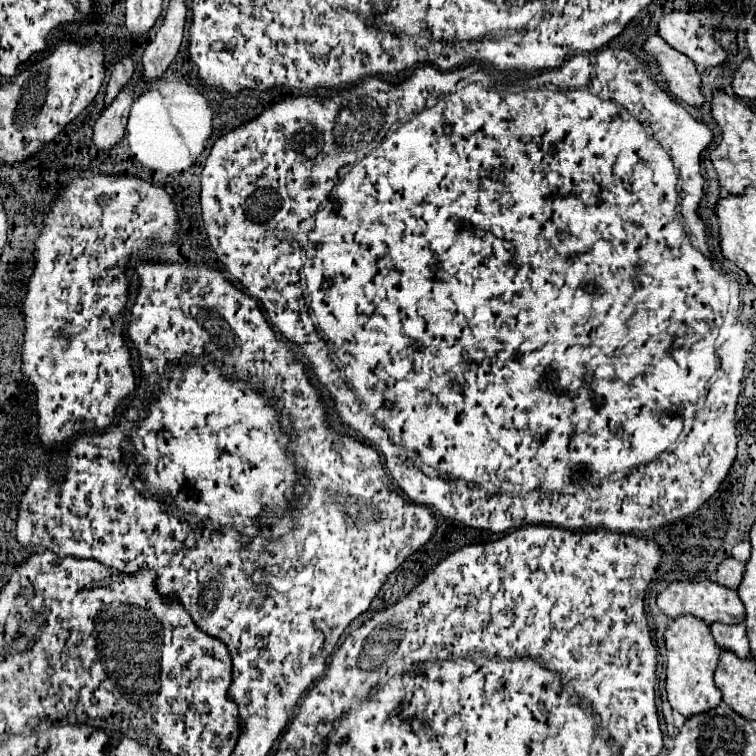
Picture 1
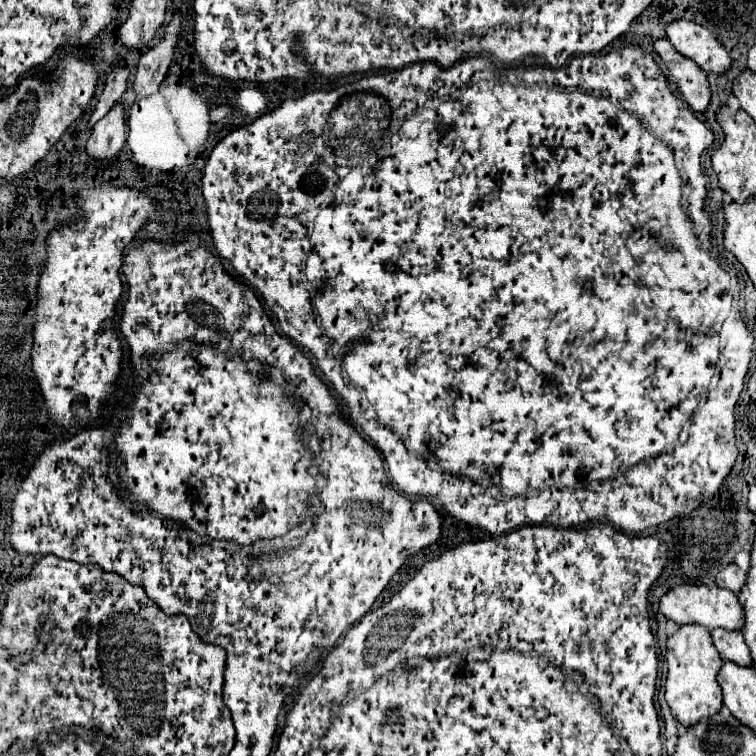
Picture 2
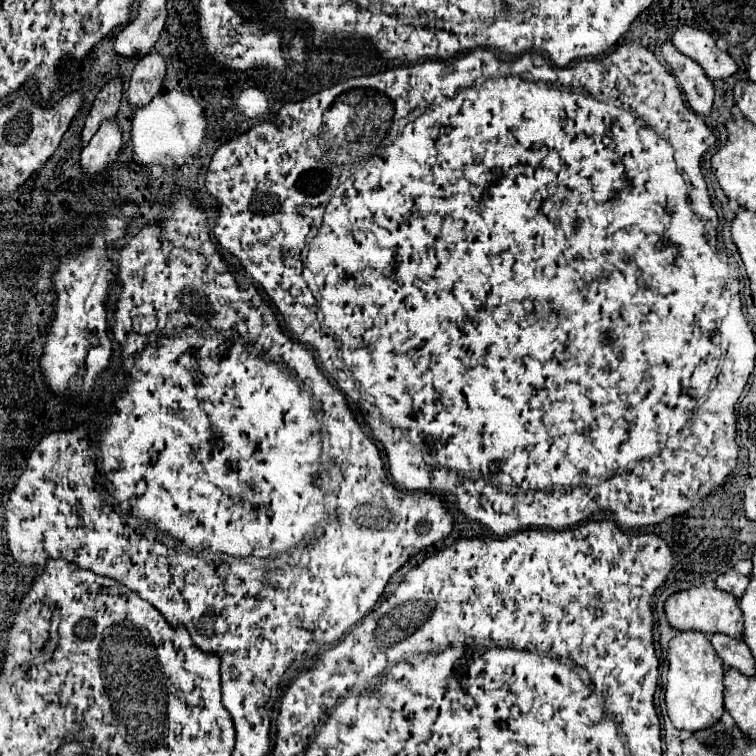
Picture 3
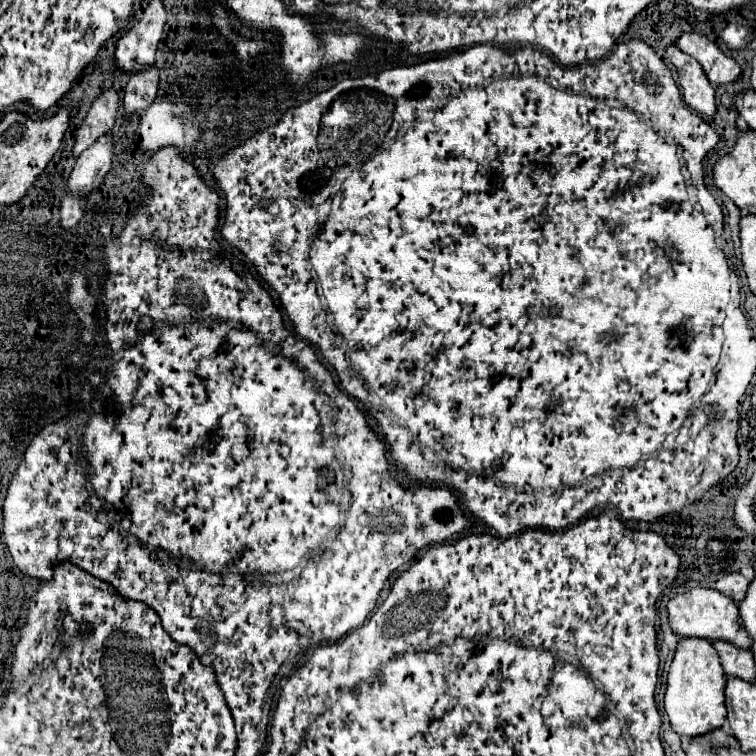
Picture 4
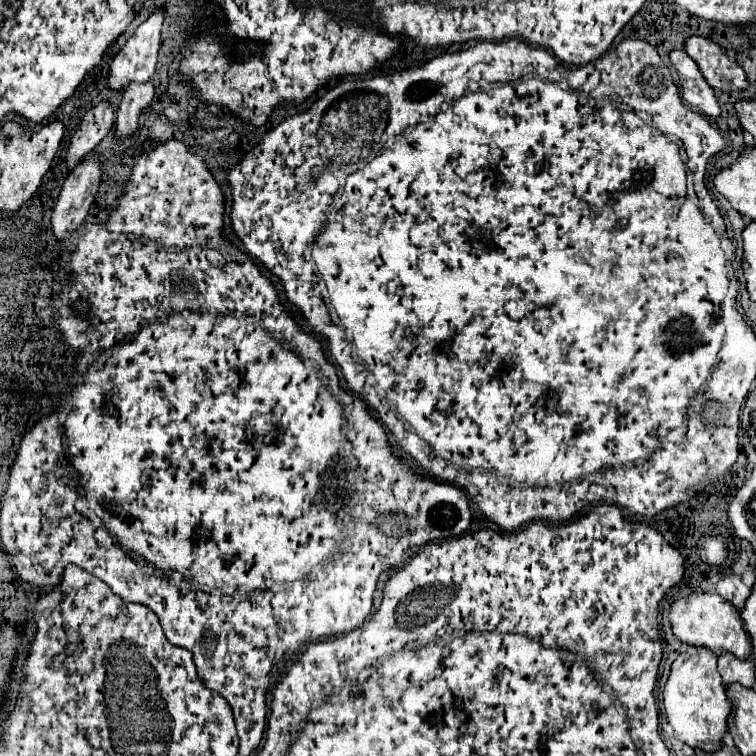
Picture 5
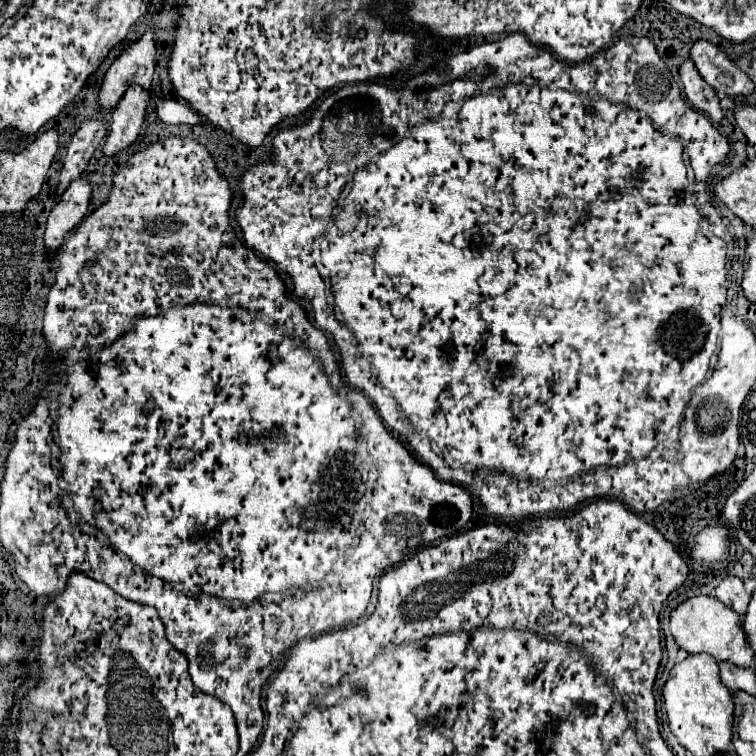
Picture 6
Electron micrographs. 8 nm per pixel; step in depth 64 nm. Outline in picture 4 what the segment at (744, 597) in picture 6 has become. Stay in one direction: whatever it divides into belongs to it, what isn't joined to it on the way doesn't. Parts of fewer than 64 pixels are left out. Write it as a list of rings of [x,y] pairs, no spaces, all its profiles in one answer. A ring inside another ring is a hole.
[[[730,572],[730,574],[726,574],[724,578],[716,580],[714,588],[720,590],[720,592],[724,592],[726,596],[730,596],[730,598],[738,604],[738,602],[742,602],[744,596],[746,596],[748,580],[746,580],[740,572]]]

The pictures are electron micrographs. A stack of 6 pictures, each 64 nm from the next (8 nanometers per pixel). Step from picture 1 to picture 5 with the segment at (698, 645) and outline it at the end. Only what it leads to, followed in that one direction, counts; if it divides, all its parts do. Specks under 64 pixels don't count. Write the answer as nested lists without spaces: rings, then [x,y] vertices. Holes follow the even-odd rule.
[[[686,646],[686,650],[674,660],[664,690],[664,708],[674,736],[692,748],[702,748],[704,752],[712,752],[720,746],[726,732],[726,718],[730,714],[726,686],[718,672],[716,660],[718,658],[710,648]]]

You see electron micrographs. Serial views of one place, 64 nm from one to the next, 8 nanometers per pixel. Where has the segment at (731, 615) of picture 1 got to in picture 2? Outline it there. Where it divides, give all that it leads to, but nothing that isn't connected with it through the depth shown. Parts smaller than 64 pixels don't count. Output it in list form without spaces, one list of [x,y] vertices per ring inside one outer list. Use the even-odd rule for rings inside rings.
[[[684,584],[670,588],[660,598],[660,612],[674,620],[676,624],[702,624],[706,628],[726,628],[726,630],[740,630],[744,626],[744,608],[738,602],[736,594],[720,588],[720,586],[706,586],[706,584]]]

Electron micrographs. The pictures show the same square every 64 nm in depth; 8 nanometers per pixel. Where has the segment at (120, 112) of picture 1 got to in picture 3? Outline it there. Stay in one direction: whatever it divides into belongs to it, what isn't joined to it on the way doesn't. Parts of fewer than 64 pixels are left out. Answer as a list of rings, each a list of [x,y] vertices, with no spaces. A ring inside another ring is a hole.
[[[104,120],[98,132],[92,136],[88,146],[84,146],[80,164],[86,172],[102,172],[112,160],[116,160],[122,146],[122,128],[116,120]]]

